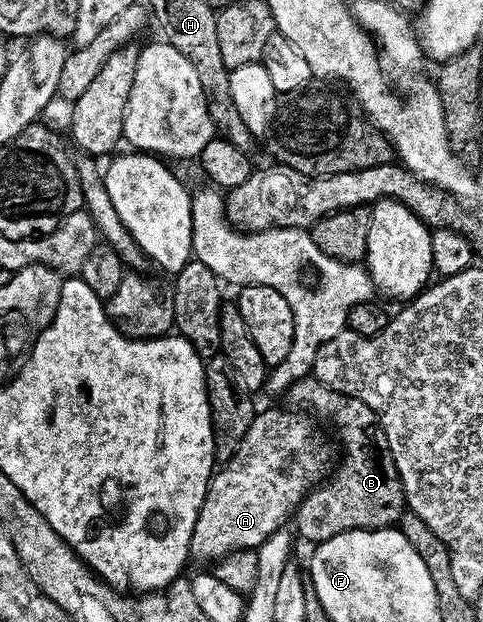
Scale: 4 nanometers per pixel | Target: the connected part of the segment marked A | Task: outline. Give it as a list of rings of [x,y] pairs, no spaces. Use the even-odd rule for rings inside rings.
[[[285,410],[260,411],[247,428],[243,444],[235,448],[235,456],[210,478],[191,532],[189,556],[194,563],[213,564],[237,550],[261,546],[271,532],[282,529],[296,515],[297,505],[330,473],[333,454],[324,436],[313,430],[314,419]]]

